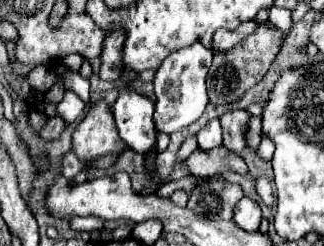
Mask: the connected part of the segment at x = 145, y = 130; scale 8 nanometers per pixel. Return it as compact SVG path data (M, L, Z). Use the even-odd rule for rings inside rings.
M121 89L113 103L113 115L119 137L135 153L147 153L155 147L157 131L153 125L153 99L135 91Z

